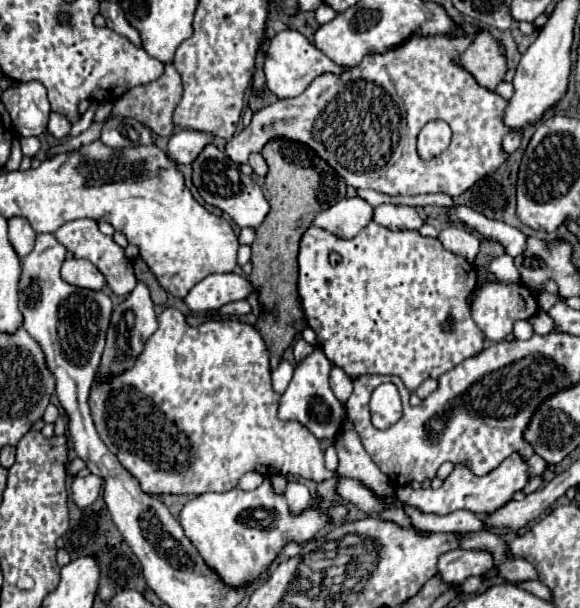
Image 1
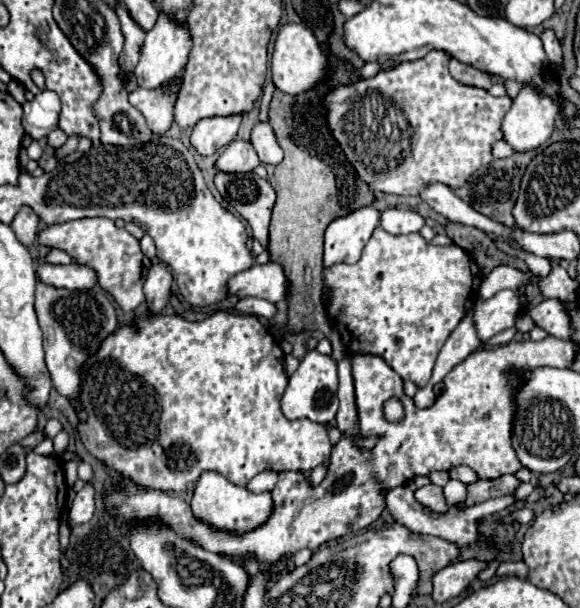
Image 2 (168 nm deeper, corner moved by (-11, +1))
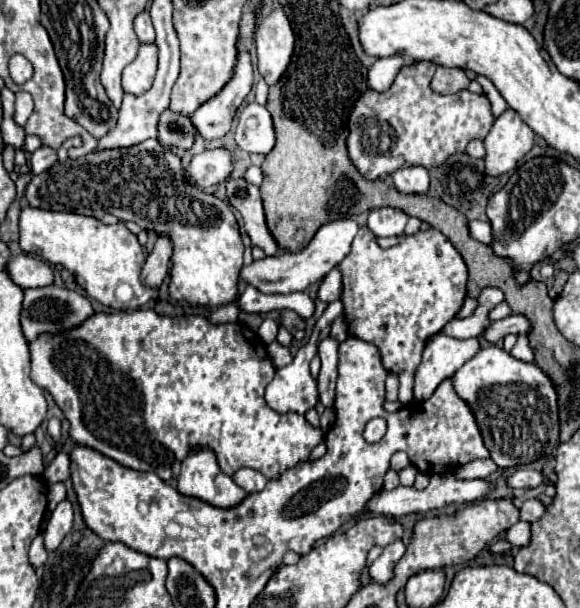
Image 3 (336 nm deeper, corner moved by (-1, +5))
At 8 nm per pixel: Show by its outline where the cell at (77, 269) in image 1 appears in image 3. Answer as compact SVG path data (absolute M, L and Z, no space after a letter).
M28 253L12 257L8 261L8 273L10 273L12 281L16 285L20 285L22 289L46 287L46 285L54 283L52 267L46 261L42 261L38 257L32 257Z

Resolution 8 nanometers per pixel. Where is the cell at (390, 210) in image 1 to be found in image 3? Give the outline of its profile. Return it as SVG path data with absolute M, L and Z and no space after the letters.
M380 207L380 209L370 211L368 215L368 229L376 237L402 235L406 223L408 223L408 215L394 207Z

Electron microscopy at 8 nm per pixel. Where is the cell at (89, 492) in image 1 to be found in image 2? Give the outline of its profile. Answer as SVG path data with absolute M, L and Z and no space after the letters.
M86 483L84 489L78 491L74 497L74 503L72 503L70 513L68 513L68 525L76 527L76 525L82 525L84 521L90 521L94 515L94 509L96 509L94 487Z

